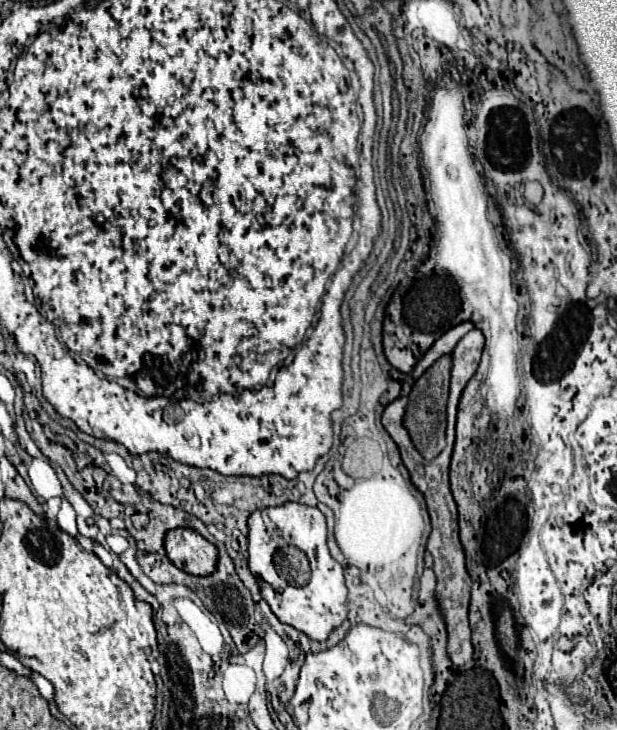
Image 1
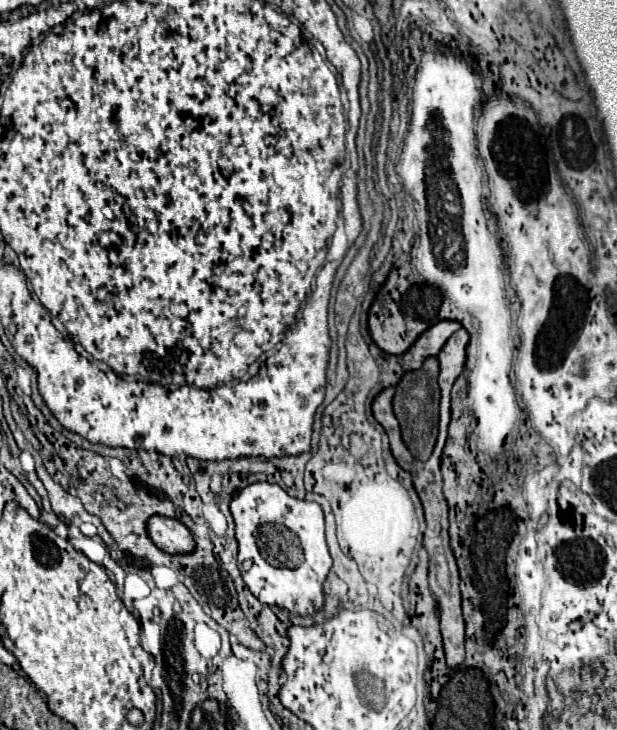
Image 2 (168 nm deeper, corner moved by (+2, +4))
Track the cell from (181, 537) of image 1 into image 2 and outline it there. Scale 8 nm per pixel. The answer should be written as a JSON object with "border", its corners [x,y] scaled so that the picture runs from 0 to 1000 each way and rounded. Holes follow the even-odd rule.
{"border":[[[243,707],[237,715],[237,726],[243,740],[266,756],[285,759],[285,756],[311,756],[311,734],[298,718],[285,710],[269,707]]]}

